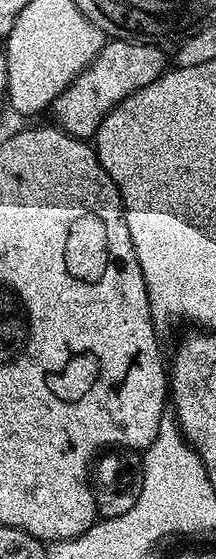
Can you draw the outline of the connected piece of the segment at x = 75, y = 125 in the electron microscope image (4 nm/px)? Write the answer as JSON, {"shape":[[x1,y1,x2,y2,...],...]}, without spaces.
{"shape":[[109,39,89,59,87,67,72,79,70,86,50,101,50,112,52,108,52,116,56,119,53,120,55,127,79,140,91,141,113,108,118,107,130,94,142,90,142,86,150,86,150,82,164,75,170,64,169,53,167,56,164,52,167,51,159,44]]}

